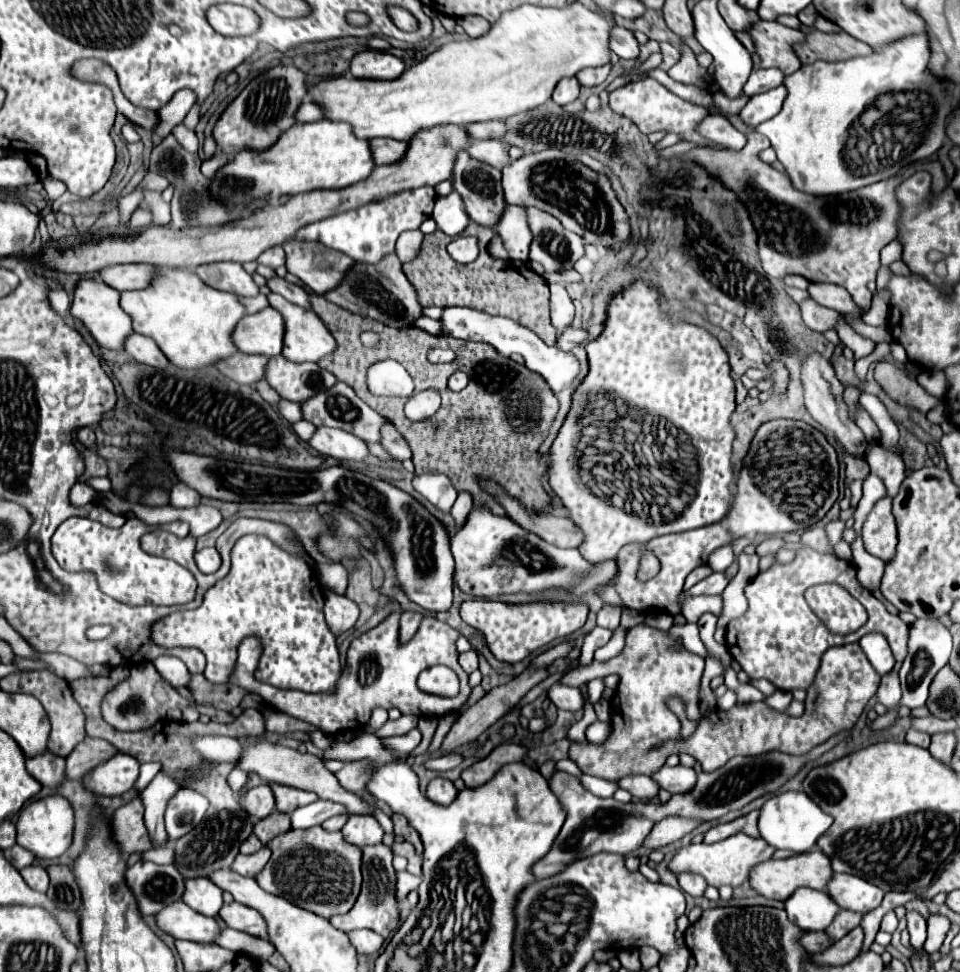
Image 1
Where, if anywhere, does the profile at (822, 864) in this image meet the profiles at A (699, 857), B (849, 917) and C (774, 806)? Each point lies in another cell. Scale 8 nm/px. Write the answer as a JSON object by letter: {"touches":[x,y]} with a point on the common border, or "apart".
{"A":{"touches":[756,865]},"B":"apart","C":{"touches":[808,850]}}

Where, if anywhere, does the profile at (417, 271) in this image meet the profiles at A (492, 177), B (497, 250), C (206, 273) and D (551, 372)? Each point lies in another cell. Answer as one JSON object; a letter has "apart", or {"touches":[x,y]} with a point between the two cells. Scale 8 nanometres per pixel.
{"A":{"touches":[481,224]},"B":{"touches":[491,254]},"C":"apart","D":{"touches":[506,317]}}

